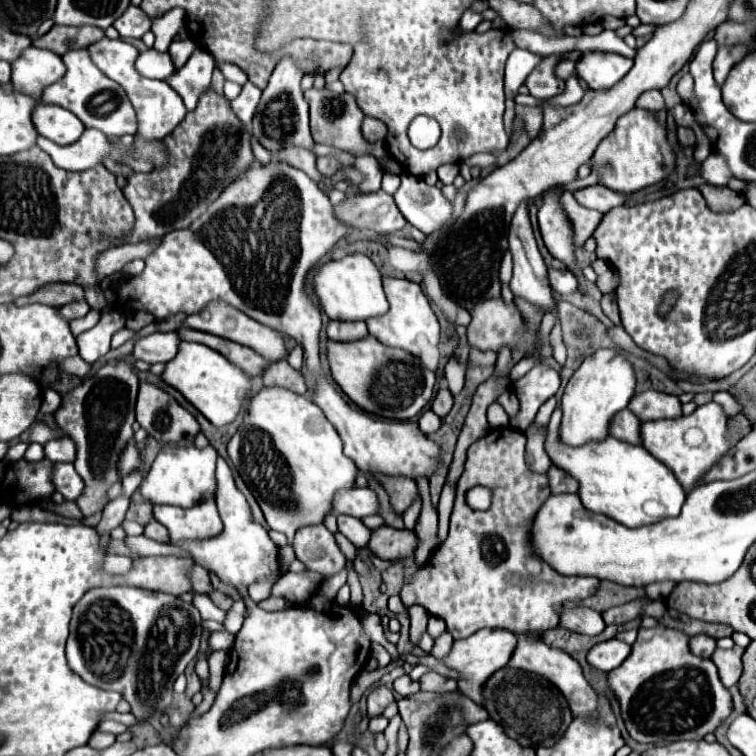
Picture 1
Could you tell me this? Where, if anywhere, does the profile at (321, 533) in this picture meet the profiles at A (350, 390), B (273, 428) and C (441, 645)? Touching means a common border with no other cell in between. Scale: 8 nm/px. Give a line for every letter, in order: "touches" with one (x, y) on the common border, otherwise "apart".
A: apart
B: touches (304, 527)
C: apart

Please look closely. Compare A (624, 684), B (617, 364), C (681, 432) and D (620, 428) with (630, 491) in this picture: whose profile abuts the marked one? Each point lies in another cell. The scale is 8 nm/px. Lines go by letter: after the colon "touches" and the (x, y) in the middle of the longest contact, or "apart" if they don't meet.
A: apart
B: touches (570, 445)
C: touches (665, 465)
D: touches (624, 441)

